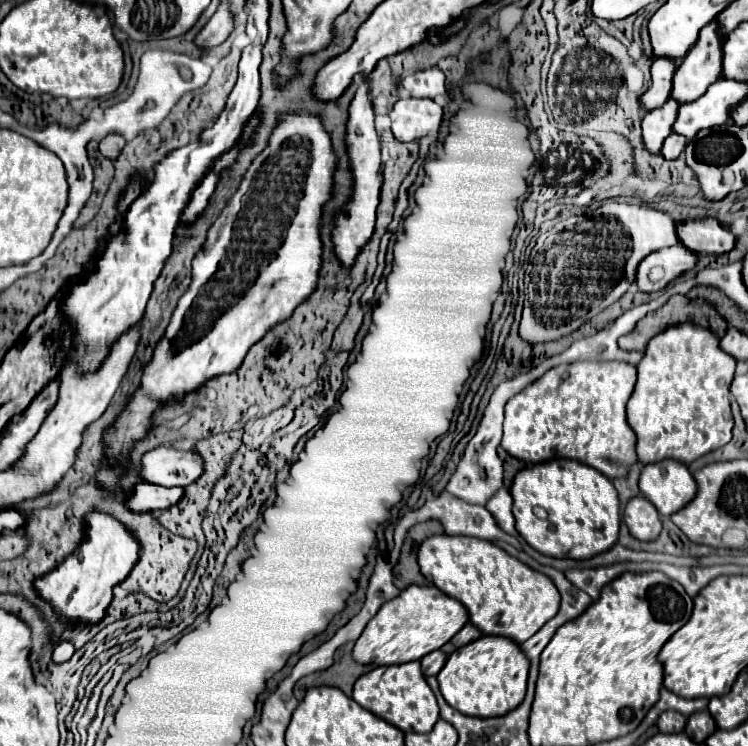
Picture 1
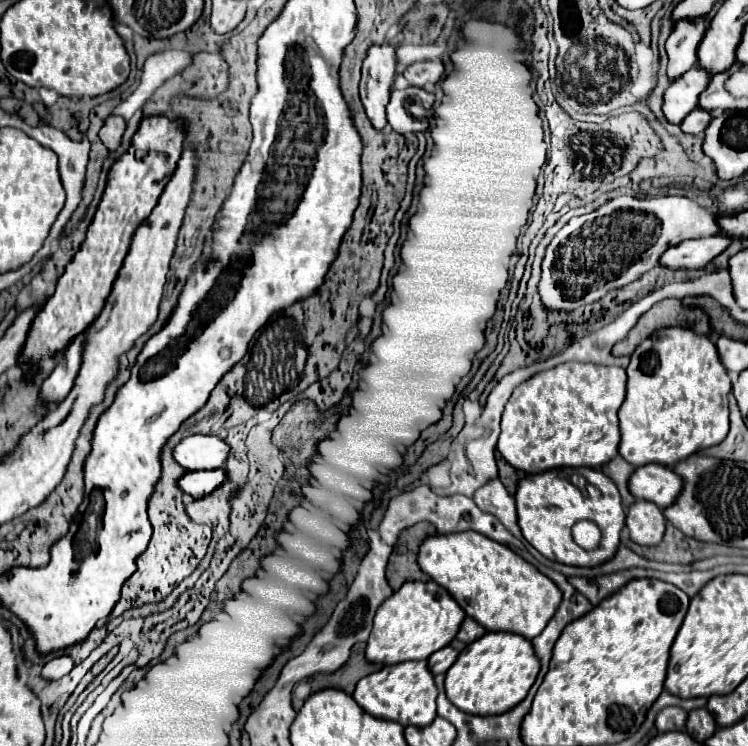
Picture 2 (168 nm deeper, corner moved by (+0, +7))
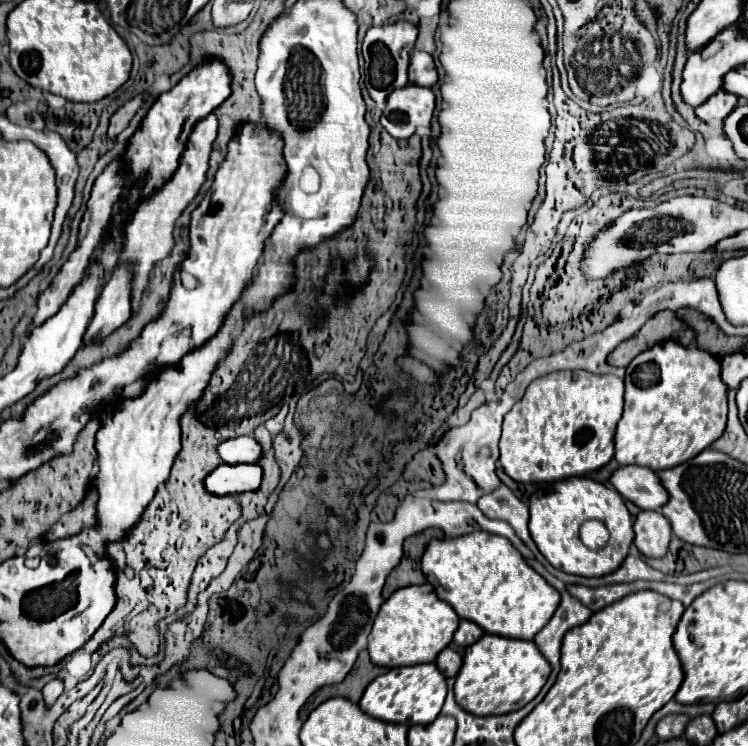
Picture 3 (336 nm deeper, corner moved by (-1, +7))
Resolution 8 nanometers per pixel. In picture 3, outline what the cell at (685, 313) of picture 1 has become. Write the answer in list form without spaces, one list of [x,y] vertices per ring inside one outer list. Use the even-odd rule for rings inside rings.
[[[660,311],[652,319],[648,319],[648,323],[644,323],[644,327],[636,335],[620,343],[608,355],[608,363],[614,367],[628,367],[636,355],[660,341],[676,341],[682,347],[690,347],[694,339],[696,333],[682,319],[678,319],[672,311]]]

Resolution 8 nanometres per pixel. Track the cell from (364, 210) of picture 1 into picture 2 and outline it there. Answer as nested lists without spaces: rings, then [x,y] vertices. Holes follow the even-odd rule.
[[[391,45],[371,47],[371,51],[367,51],[367,59],[363,61],[359,95],[367,119],[377,131],[383,131],[387,125],[385,105],[389,99],[393,75],[395,75],[395,47]]]

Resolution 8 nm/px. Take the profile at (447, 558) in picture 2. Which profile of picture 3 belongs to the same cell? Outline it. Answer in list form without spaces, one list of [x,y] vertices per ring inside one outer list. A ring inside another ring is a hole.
[[[474,531],[470,535],[454,537],[454,539],[436,539],[428,543],[422,555],[422,573],[428,583],[434,587],[436,595],[450,603],[460,619],[474,621],[486,633],[494,633],[500,637],[514,637],[514,639],[534,639],[534,635],[548,623],[554,615],[560,595],[554,587],[550,587],[516,551],[516,547],[498,535]]]

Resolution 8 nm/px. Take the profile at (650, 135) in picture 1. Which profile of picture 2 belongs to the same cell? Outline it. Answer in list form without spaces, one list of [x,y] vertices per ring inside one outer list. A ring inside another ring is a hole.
[[[697,67],[681,75],[663,95],[663,115],[667,123],[679,125],[683,117],[697,107],[697,95],[707,87],[709,75]]]

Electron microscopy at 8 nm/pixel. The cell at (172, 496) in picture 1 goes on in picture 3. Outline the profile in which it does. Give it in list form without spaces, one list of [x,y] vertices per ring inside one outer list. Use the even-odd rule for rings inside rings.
[[[222,463],[204,481],[206,489],[214,495],[238,495],[256,491],[262,483],[262,467],[258,465],[228,465]]]

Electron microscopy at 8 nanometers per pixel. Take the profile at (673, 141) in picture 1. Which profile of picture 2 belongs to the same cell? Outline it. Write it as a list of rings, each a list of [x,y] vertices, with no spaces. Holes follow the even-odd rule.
[[[693,109],[681,123],[681,131],[687,133],[687,135],[699,135],[703,131],[703,127],[707,127],[711,115],[707,111],[699,111],[699,109]]]

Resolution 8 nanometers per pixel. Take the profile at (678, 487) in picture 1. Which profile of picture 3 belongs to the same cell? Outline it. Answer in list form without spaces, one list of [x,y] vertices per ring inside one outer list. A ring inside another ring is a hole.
[[[618,467],[612,473],[610,483],[624,499],[632,501],[640,509],[658,511],[668,501],[668,493],[664,491],[658,475],[648,467]]]

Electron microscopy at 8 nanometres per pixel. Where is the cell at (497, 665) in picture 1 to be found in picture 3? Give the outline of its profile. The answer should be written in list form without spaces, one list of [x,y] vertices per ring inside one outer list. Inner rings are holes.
[[[484,633],[472,647],[464,651],[464,665],[456,677],[454,693],[462,709],[476,715],[512,713],[528,705],[550,677],[550,663],[538,651],[534,641],[508,639]]]

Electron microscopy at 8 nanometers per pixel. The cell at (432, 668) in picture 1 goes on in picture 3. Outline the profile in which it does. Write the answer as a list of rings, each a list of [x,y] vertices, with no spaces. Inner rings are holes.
[[[448,647],[436,657],[436,667],[444,677],[456,677],[456,673],[462,667],[462,655]]]

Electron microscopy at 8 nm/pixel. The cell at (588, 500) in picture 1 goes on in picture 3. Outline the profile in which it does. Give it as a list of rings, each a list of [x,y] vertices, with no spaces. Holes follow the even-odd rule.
[[[572,477],[572,479],[566,479],[566,481],[560,481],[556,485],[552,485],[552,489],[534,493],[530,497],[528,507],[530,507],[530,535],[536,543],[536,547],[540,549],[540,553],[548,559],[548,563],[552,567],[556,567],[564,573],[572,573],[572,575],[602,577],[602,575],[608,575],[608,573],[616,571],[622,565],[622,561],[626,559],[628,549],[630,549],[632,539],[634,539],[634,531],[632,531],[632,515],[626,509],[626,503],[624,503],[624,499],[618,491],[614,491],[614,489],[602,485],[602,483],[596,483],[588,477]],[[588,519],[602,521],[610,531],[610,539],[602,549],[588,549],[580,541],[580,525]]]

